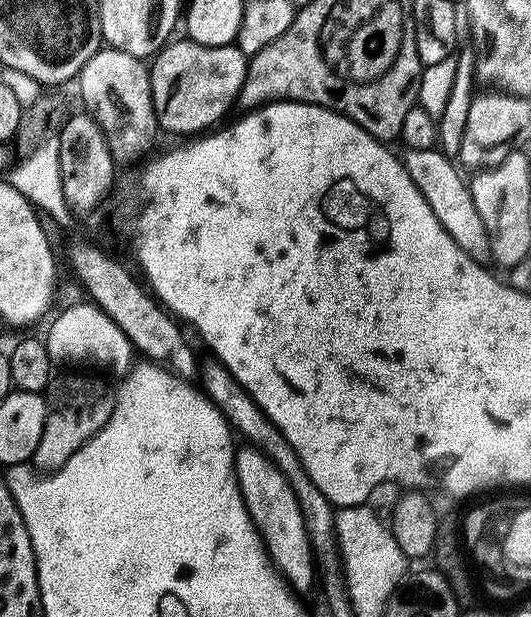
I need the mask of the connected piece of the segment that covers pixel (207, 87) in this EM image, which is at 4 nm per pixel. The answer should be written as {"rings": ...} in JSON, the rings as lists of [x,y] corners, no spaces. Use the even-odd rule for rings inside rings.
{"rings":[[[190,39],[172,40],[170,43],[163,46],[158,53],[155,54],[153,60],[149,65],[149,72],[151,75],[151,94],[153,95],[153,103],[155,104],[155,120],[160,130],[168,129],[171,133],[191,133],[187,135],[199,135],[204,131],[210,130],[216,123],[227,113],[227,108],[232,104],[236,104],[239,92],[243,86],[243,80],[247,74],[247,62],[249,60],[248,54],[241,52],[238,44],[232,43],[230,45],[198,45],[196,41]]]}

